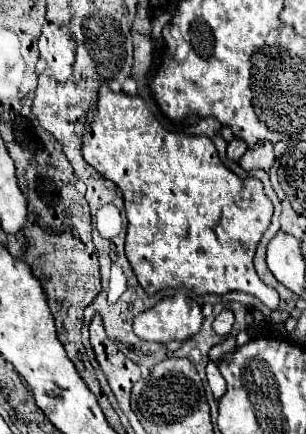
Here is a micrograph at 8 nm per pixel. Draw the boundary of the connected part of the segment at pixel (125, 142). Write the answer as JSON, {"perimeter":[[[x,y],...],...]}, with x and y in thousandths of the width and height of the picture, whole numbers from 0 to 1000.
{"perimeter":[[[346,194],[320,203],[314,263],[268,313],[268,359],[340,410],[366,415],[405,456],[418,530],[412,594],[484,682],[529,664],[601,659],[634,677],[804,673],[837,682],[876,710],[908,710],[908,673],[869,659],[824,608],[837,567],[882,521],[889,465],[837,410],[778,410],[719,373],[699,327],[673,313],[542,300],[458,221],[366,212]]]}

